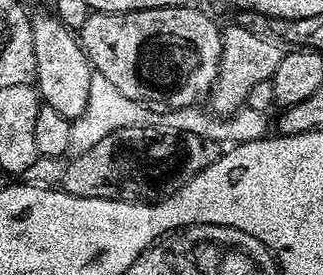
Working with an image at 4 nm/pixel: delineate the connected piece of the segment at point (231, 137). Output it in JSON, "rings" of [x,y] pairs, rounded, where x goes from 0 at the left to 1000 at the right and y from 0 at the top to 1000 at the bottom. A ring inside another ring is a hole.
{"rings":[[[285,262],[285,302],[272,338],[272,389],[241,425],[217,444],[223,462],[223,505],[217,509],[217,556],[238,564],[260,549],[276,549],[282,535],[297,535],[322,491],[347,491],[347,476],[372,476],[396,462],[458,462],[480,455],[486,469],[554,469],[582,476],[594,491],[619,491],[632,505],[656,505],[678,520],[721,520],[752,527],[771,513],[802,513],[808,498],[833,498],[842,484],[842,425],[833,407],[808,411],[771,389],[743,389],[724,411],[678,418],[635,393],[585,382],[567,396],[505,393],[492,404],[461,378],[396,360],[396,345],[359,331],[322,273]]]}

